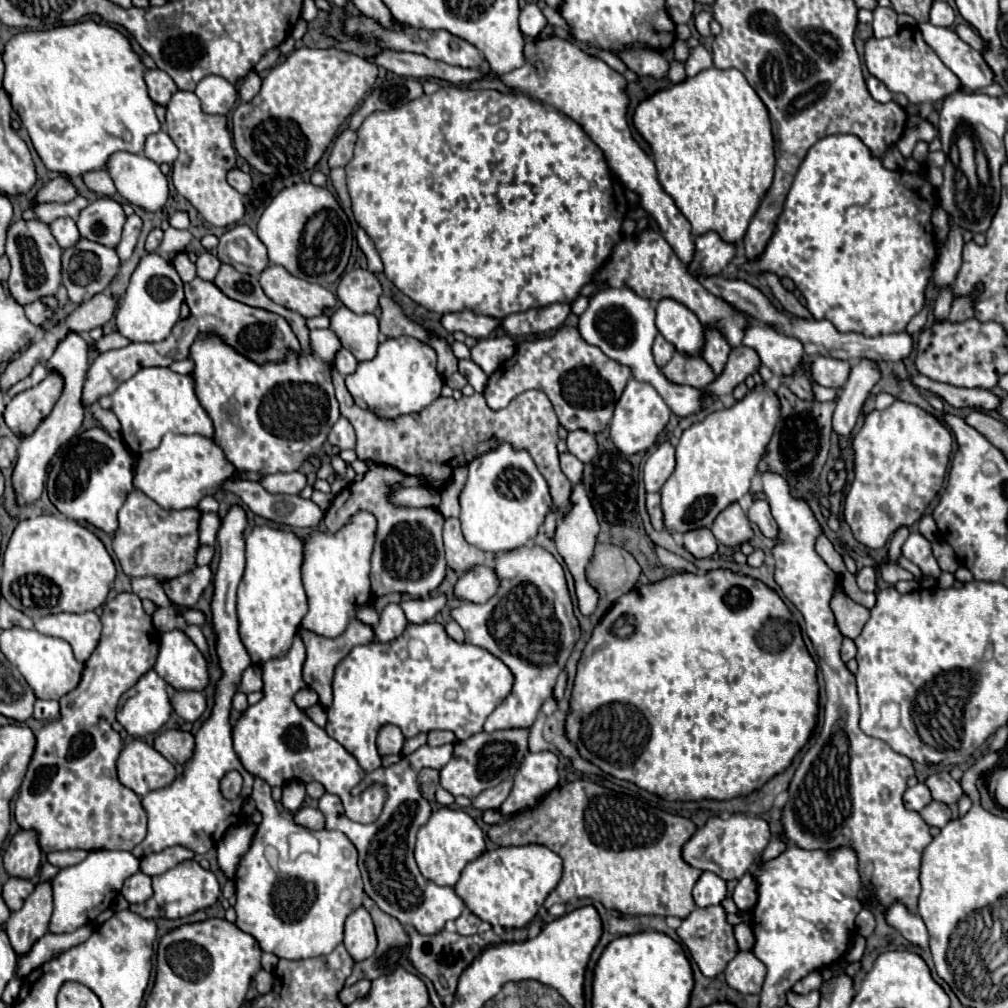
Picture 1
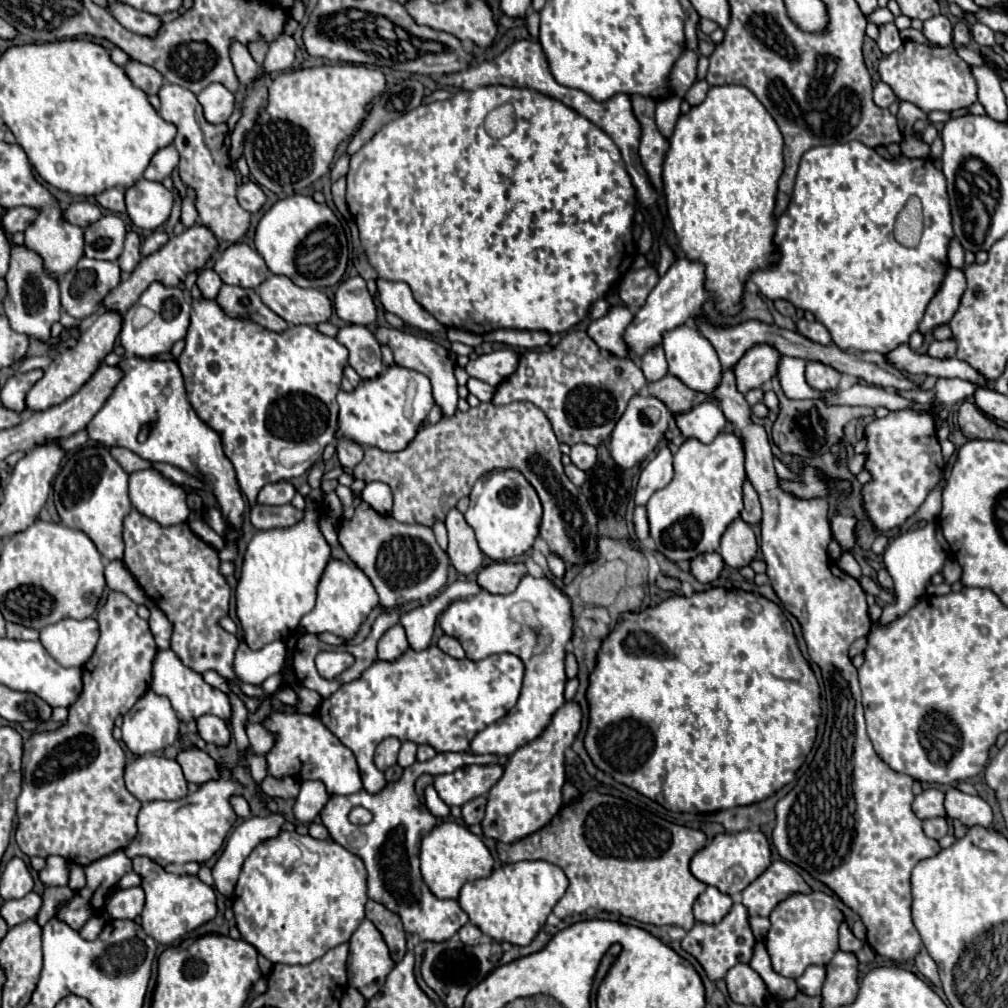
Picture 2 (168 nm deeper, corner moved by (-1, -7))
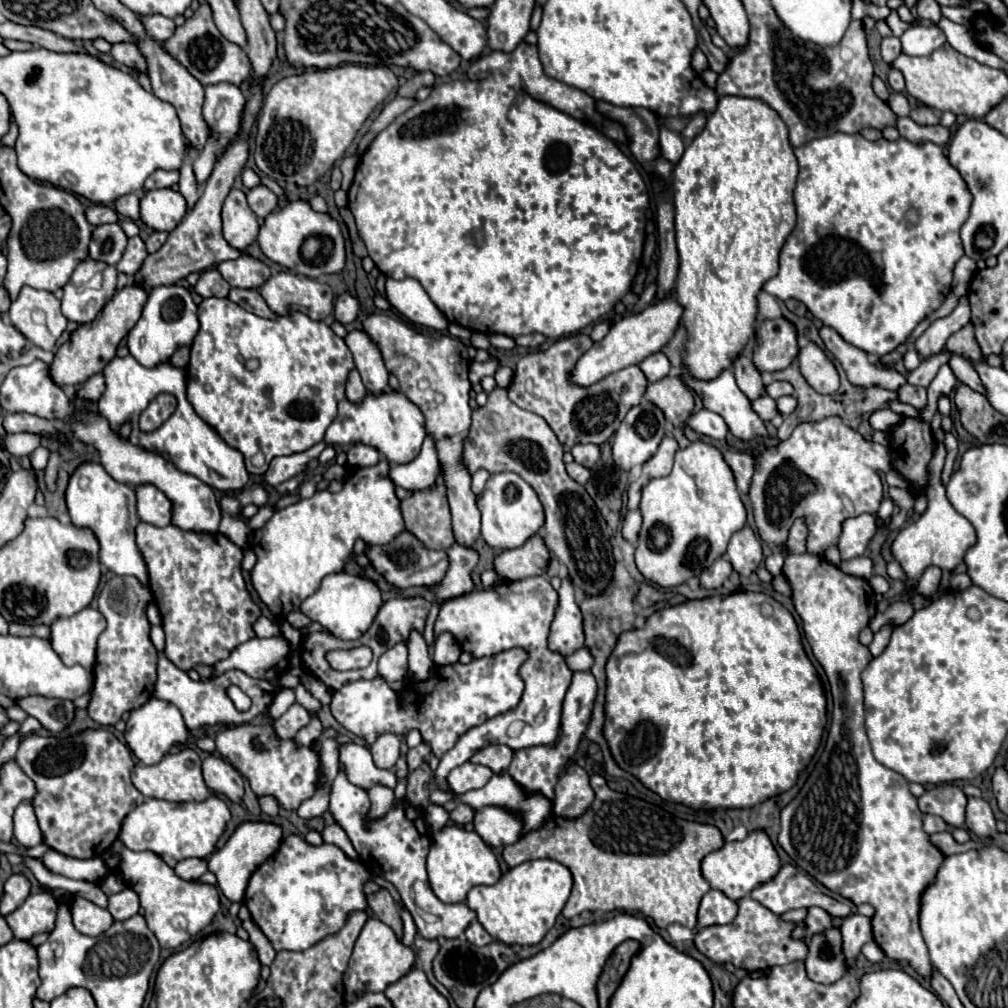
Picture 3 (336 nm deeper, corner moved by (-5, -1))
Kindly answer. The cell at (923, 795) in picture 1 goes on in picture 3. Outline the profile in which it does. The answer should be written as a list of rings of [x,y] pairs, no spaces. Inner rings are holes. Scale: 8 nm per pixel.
[[[939,784],[931,790],[927,790],[919,798],[919,810],[925,814],[937,814],[941,816],[949,826],[963,826],[965,824],[965,806],[967,796],[961,788],[953,784]]]

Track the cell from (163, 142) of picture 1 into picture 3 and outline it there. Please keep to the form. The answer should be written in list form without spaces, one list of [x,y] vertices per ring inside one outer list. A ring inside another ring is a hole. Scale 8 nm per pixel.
[[[157,170],[153,172],[145,186],[143,186],[143,192],[149,192],[149,190],[157,190],[157,188],[171,188],[179,182],[179,172],[173,170],[173,172],[167,172],[167,170]]]

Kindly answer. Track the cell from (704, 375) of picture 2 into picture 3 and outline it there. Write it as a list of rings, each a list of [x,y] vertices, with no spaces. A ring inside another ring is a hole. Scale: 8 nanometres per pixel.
[[[687,372],[685,378],[687,384],[703,400],[703,406],[725,420],[733,436],[737,436],[739,440],[753,440],[765,434],[765,422],[753,410],[751,400],[739,390],[731,372],[723,372],[723,376],[711,382],[691,380]]]

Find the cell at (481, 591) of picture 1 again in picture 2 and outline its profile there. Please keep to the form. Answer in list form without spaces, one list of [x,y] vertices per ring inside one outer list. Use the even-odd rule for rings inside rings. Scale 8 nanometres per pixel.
[[[493,562],[477,574],[477,584],[489,594],[511,594],[519,584],[519,578],[527,574],[525,564],[513,562]]]

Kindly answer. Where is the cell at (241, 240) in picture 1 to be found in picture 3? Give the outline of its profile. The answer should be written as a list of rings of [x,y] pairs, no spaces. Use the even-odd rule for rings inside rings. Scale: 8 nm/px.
[[[249,254],[241,256],[239,260],[227,260],[217,266],[221,276],[229,282],[231,288],[245,288],[245,290],[257,290],[269,276],[271,270],[261,260],[251,258]]]

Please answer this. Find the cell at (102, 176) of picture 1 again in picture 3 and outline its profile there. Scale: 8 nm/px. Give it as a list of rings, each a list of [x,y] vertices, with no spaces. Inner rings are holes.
[[[139,194],[121,196],[119,200],[115,200],[113,206],[115,206],[117,214],[131,218],[131,220],[139,220]]]

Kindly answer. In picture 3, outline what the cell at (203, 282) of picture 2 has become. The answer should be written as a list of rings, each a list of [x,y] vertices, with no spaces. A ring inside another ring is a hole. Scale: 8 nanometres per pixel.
[[[209,268],[201,274],[201,278],[197,280],[197,284],[193,286],[193,290],[201,296],[201,298],[225,298],[231,290],[231,286],[223,280],[223,276],[219,276],[219,272],[215,268]]]

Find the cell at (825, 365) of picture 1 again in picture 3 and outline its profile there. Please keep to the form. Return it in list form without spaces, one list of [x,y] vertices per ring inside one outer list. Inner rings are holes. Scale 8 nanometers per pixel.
[[[809,342],[805,348],[801,348],[797,360],[803,378],[815,392],[833,394],[839,388],[839,376],[835,366],[815,342]]]

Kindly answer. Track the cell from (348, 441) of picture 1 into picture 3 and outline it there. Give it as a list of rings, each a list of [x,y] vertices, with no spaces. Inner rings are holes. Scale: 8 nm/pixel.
[[[353,444],[347,452],[347,462],[349,466],[355,466],[355,468],[375,466],[379,462],[379,452],[367,444]]]

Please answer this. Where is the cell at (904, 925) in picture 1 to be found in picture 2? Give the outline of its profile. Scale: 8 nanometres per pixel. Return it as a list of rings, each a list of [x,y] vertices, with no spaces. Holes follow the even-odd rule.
[[[925,948],[919,950],[919,954],[915,956],[915,966],[919,968],[919,972],[929,978],[933,984],[939,984],[939,974],[937,974],[937,966],[933,962],[933,958],[929,956],[929,952]]]

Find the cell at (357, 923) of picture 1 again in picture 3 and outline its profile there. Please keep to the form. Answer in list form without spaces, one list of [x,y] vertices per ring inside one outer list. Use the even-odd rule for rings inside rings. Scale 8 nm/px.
[[[369,918],[355,942],[355,948],[349,960],[349,968],[345,972],[345,990],[385,992],[389,984],[409,974],[415,962],[417,962],[417,952],[411,946],[405,946],[387,924],[383,924],[377,918]]]

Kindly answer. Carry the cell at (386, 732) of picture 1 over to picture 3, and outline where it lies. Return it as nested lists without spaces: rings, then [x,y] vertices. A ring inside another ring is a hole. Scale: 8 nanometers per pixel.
[[[381,734],[373,744],[371,744],[371,756],[377,768],[393,768],[395,762],[399,760],[399,738],[397,734]]]

